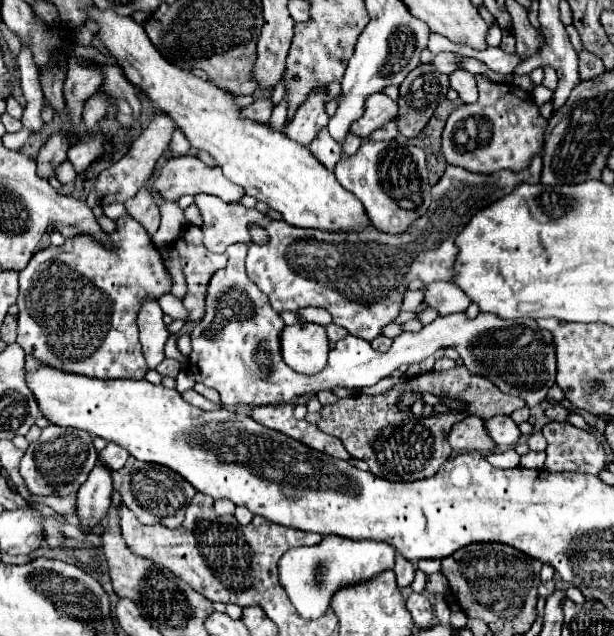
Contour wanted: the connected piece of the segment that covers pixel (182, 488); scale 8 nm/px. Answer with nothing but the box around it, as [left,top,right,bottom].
[112,457,196,529]

